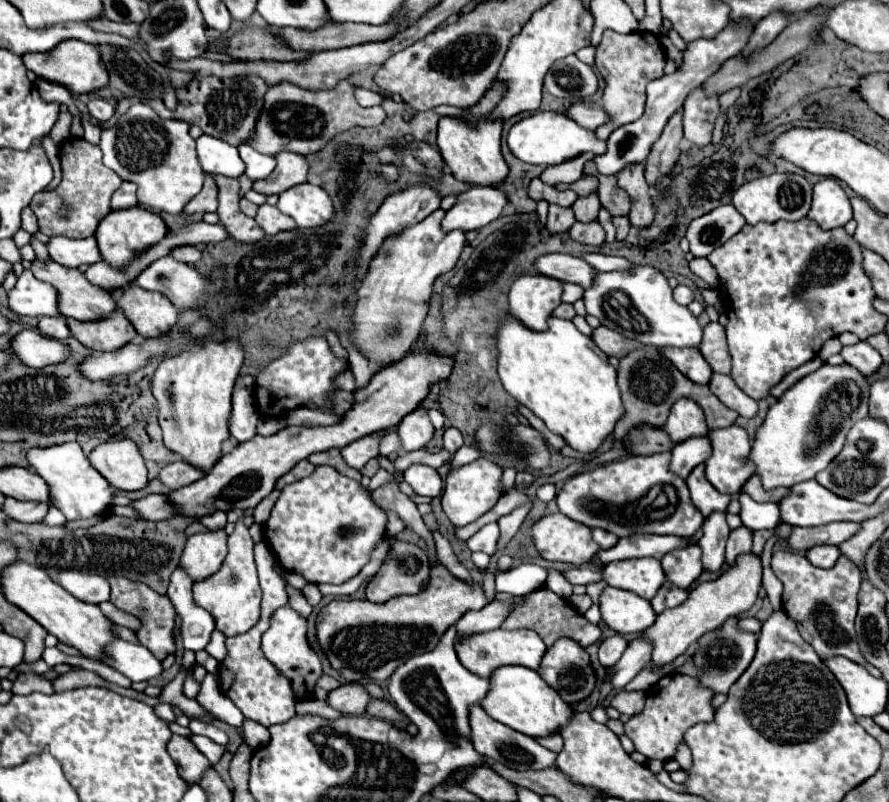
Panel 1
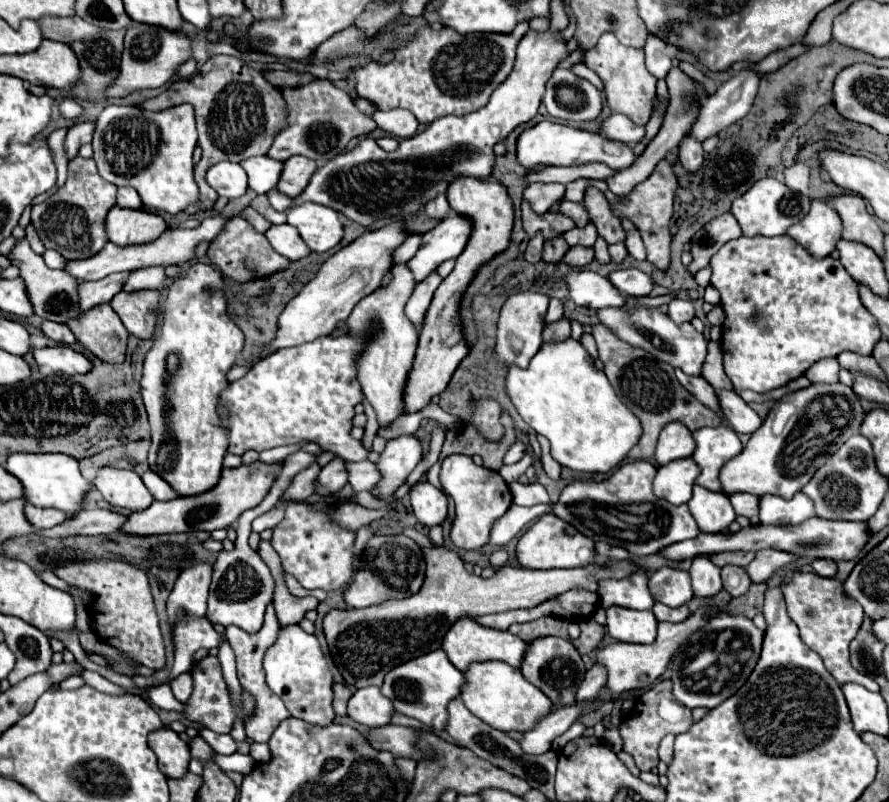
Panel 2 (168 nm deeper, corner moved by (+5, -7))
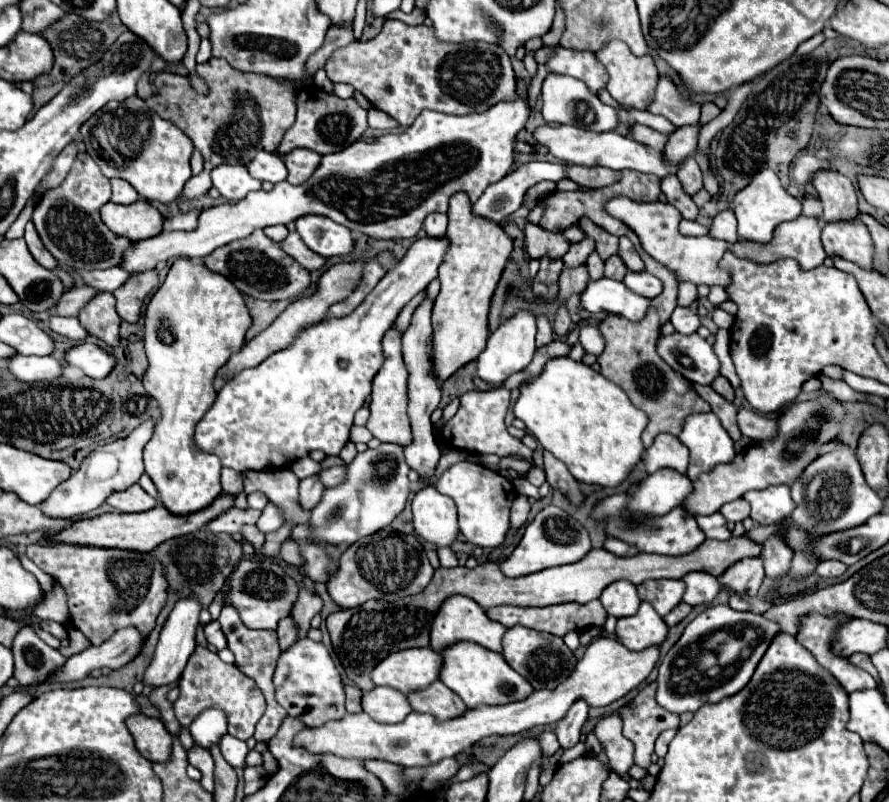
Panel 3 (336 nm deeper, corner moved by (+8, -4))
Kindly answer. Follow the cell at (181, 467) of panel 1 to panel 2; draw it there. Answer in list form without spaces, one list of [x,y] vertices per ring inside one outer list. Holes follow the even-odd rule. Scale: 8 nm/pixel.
[[[152,470],[144,472],[140,478],[156,500],[174,500],[174,498],[178,498],[178,494],[174,494],[174,490],[170,490],[170,486],[166,486],[166,482],[158,474],[154,474]]]

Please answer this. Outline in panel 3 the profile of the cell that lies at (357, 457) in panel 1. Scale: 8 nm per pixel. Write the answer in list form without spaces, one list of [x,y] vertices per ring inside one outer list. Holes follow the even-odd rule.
[[[311,475],[311,477],[305,477],[301,481],[301,487],[299,487],[299,501],[305,509],[313,509],[315,503],[319,503],[319,499],[323,497],[323,491],[325,491],[325,485],[321,483],[319,475]]]

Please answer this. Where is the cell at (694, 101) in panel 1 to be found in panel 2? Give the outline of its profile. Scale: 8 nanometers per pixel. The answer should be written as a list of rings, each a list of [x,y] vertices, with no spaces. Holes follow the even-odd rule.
[[[684,138],[680,144],[680,164],[686,172],[694,174],[700,170],[704,162],[704,150],[700,142],[694,142],[692,138]]]

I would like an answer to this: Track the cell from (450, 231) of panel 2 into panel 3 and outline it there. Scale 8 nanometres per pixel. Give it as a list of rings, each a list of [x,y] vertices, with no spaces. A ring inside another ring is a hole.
[[[421,237],[415,239],[405,257],[387,271],[387,275],[377,283],[377,287],[365,297],[365,301],[343,319],[325,319],[319,325],[303,331],[287,349],[269,355],[261,365],[245,369],[235,375],[217,393],[215,403],[203,415],[201,423],[195,427],[195,443],[207,453],[215,453],[225,467],[235,471],[263,467],[287,467],[295,459],[305,457],[313,449],[321,449],[327,455],[339,455],[339,451],[349,441],[349,431],[353,427],[355,411],[365,403],[371,393],[371,379],[383,363],[383,335],[395,323],[399,311],[421,293],[431,279],[437,277],[437,269],[447,255],[449,239]]]

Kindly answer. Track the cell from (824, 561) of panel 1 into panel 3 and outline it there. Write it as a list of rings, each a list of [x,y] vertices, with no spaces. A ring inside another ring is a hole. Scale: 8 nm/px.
[[[819,561],[815,567],[815,573],[821,577],[839,577],[843,575],[847,569],[847,565],[839,563],[839,561]]]

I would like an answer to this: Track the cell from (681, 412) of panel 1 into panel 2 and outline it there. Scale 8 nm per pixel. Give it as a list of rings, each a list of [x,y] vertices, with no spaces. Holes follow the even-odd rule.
[[[672,422],[670,426],[666,426],[658,438],[658,446],[656,446],[656,462],[658,466],[668,464],[672,460],[680,460],[680,458],[688,458],[694,452],[694,440],[690,430],[686,430],[682,424]]]

